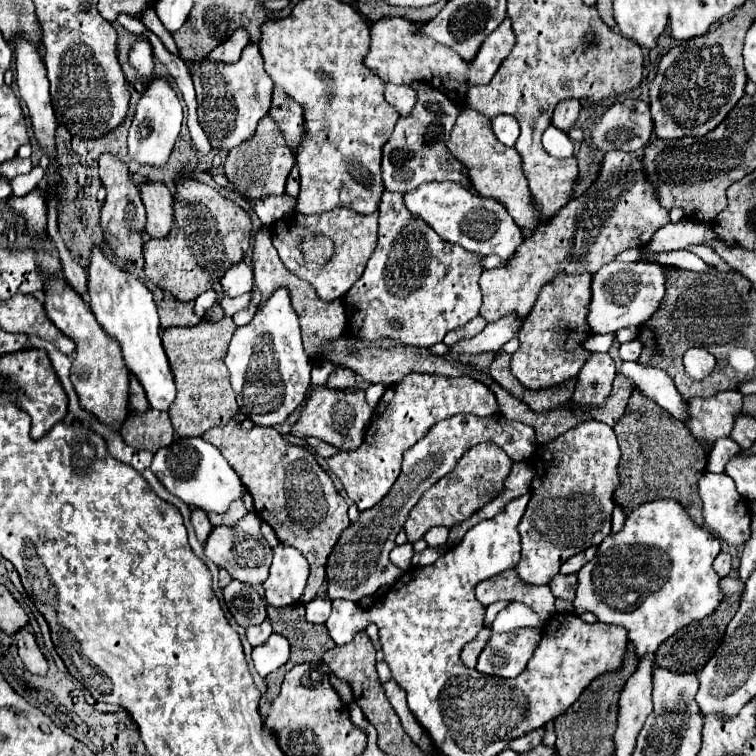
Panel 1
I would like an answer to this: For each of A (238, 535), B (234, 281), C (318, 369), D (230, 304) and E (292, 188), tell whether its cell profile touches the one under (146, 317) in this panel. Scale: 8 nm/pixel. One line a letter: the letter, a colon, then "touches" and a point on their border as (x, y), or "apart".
A: apart
B: apart
C: apart
D: apart
E: apart

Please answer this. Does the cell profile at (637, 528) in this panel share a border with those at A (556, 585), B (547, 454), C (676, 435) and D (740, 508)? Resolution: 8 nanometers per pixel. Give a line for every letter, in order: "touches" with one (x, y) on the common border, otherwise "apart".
A: touches (576, 587)
B: touches (604, 539)
C: touches (675, 501)
D: touches (713, 533)

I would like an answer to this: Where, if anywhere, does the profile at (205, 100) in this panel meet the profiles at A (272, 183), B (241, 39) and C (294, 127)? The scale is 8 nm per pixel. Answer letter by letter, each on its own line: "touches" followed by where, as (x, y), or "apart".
A: touches (247, 138)
B: touches (228, 62)
C: touches (271, 99)

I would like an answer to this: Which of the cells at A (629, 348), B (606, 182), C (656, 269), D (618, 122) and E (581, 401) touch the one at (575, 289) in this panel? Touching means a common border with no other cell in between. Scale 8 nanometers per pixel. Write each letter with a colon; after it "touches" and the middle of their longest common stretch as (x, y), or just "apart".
A: apart
B: touches (550, 282)
C: touches (589, 306)
D: apart
E: touches (584, 364)

